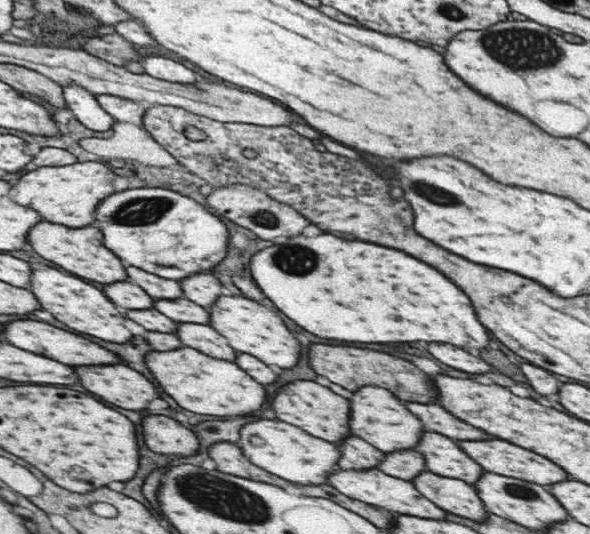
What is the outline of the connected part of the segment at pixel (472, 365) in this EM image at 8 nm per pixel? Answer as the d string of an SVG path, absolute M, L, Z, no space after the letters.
M429 343L427 351L441 363L453 369L459 369L459 371L467 371L467 373L489 373L491 371L492 365L484 359L473 357L467 351L453 347L449 343Z

